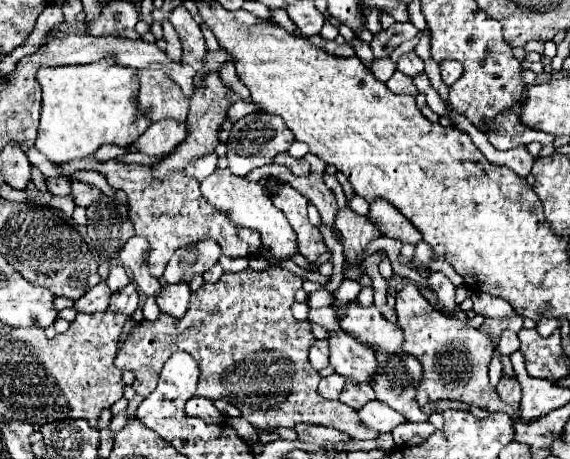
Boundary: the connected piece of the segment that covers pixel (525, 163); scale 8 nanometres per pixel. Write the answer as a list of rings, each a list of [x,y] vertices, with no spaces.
[[[454,110],[450,112],[450,118],[452,118],[452,126],[462,130],[464,134],[468,134],[472,138],[472,142],[476,144],[476,148],[488,158],[488,162],[492,164],[498,164],[498,166],[508,166],[510,170],[514,170],[520,178],[526,178],[532,170],[532,164],[534,164],[534,158],[530,156],[528,148],[526,146],[518,146],[518,148],[512,148],[512,150],[496,150],[486,134],[482,134],[482,130],[478,130],[476,126],[470,126],[470,122],[464,122],[462,114],[454,114]]]

